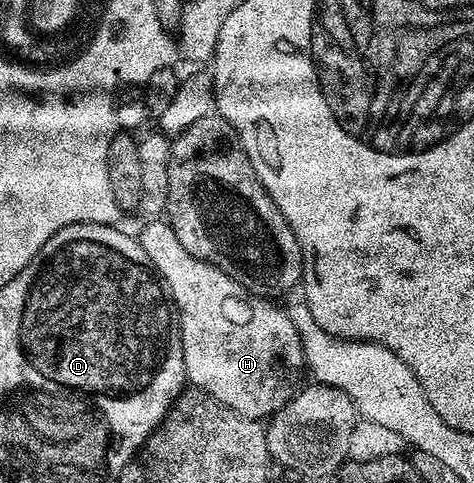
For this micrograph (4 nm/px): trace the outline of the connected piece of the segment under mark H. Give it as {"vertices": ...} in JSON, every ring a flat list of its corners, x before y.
{"vertices":[[152,218,147,223,138,232,138,239,142,250,146,250,146,258,150,258,157,276,163,280,175,307,176,318,180,321,187,383,210,394,219,404,234,410,234,414,258,421,271,418,296,395,301,383,300,371,303,373,306,368,302,342,298,338,298,330,294,330,294,322,290,322,287,311,281,305,280,308,276,305,279,303,247,292,241,284,234,282,234,278,222,274,222,270,194,258,194,254,178,242,178,234,174,234,167,219]]}

